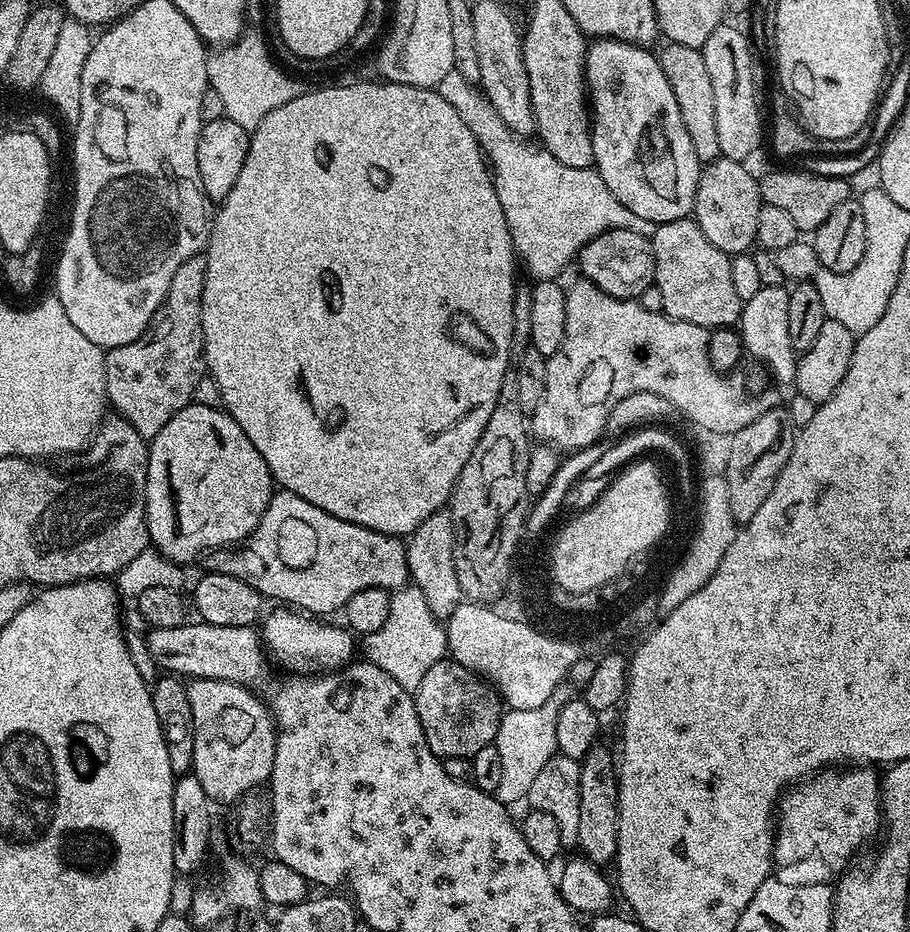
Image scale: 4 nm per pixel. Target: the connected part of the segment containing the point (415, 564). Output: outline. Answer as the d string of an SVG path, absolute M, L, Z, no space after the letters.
M441 510L430 514L430 518L426 518L426 522L422 522L422 526L418 526L412 531L411 536L406 540L406 562L411 583L422 590L426 606L430 608L437 621L447 621L448 616L454 614L454 610L462 602L462 593L456 574L456 531L452 525L451 511Z

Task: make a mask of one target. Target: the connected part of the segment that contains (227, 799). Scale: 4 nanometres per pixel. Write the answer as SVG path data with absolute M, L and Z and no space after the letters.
M192 678L187 685L190 710L194 713L192 772L202 782L209 801L217 805L239 801L272 775L276 726L271 711L253 689L242 684Z

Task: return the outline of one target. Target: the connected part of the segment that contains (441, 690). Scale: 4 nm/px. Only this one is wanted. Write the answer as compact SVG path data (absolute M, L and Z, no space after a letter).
M445 658L430 666L429 672L422 677L422 682L414 693L418 722L422 722L422 734L426 734L426 742L435 756L441 758L470 758L482 750L482 746L493 743L498 734L502 701L495 688L485 682L476 673L471 672L458 661Z

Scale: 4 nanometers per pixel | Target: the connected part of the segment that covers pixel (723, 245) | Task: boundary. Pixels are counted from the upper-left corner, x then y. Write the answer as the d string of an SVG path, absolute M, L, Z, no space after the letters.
M718 159L703 165L696 187L696 225L718 246L729 254L744 254L756 244L758 210L761 206L760 186L757 177L751 176L739 160Z

